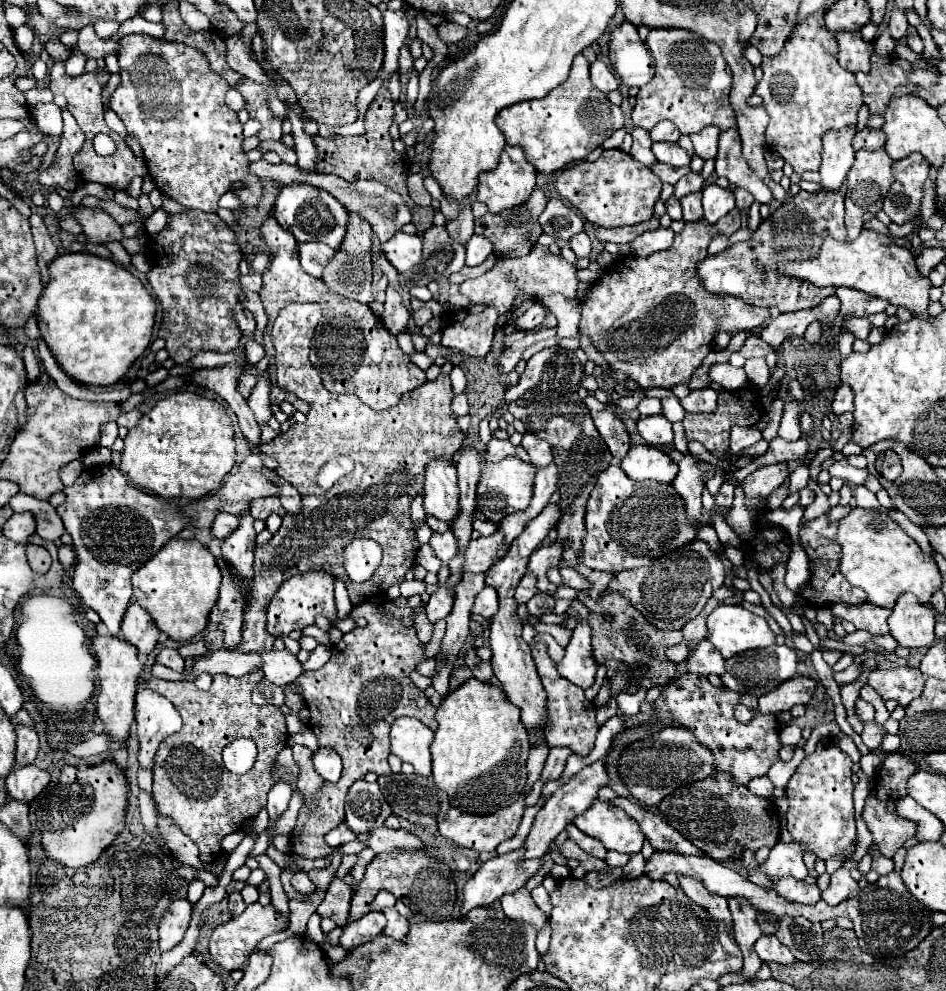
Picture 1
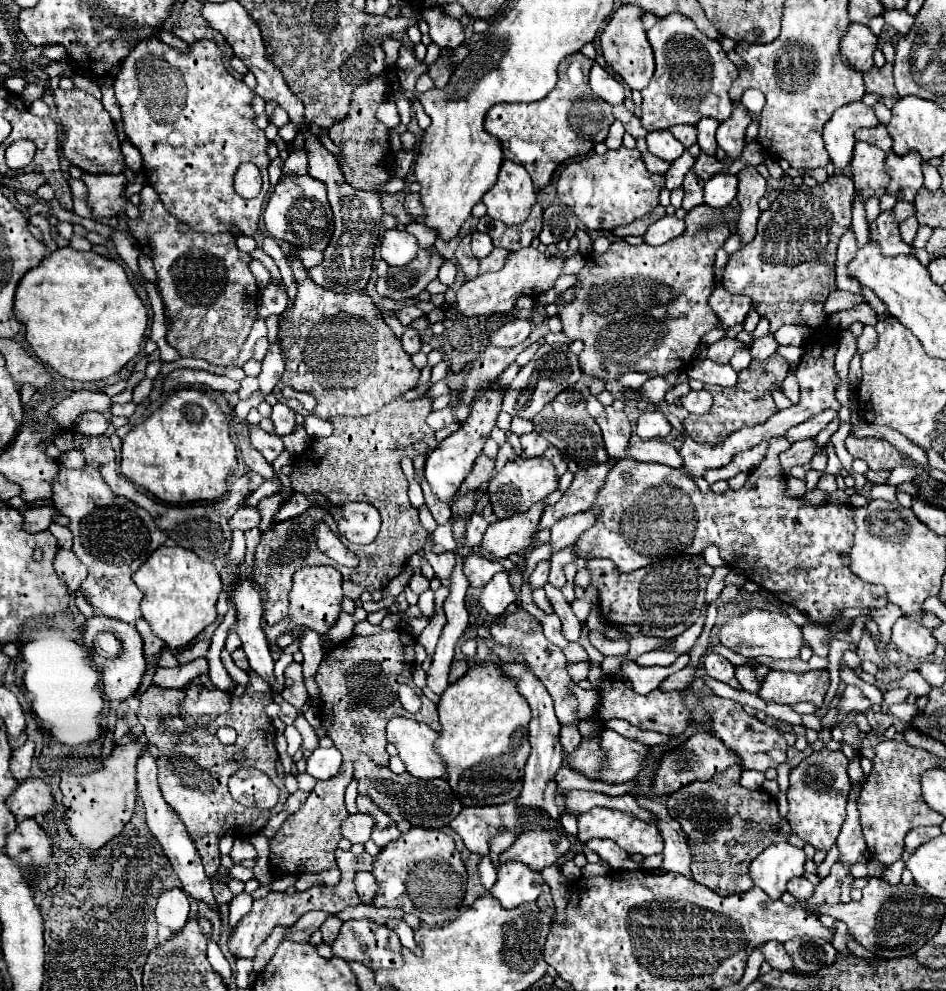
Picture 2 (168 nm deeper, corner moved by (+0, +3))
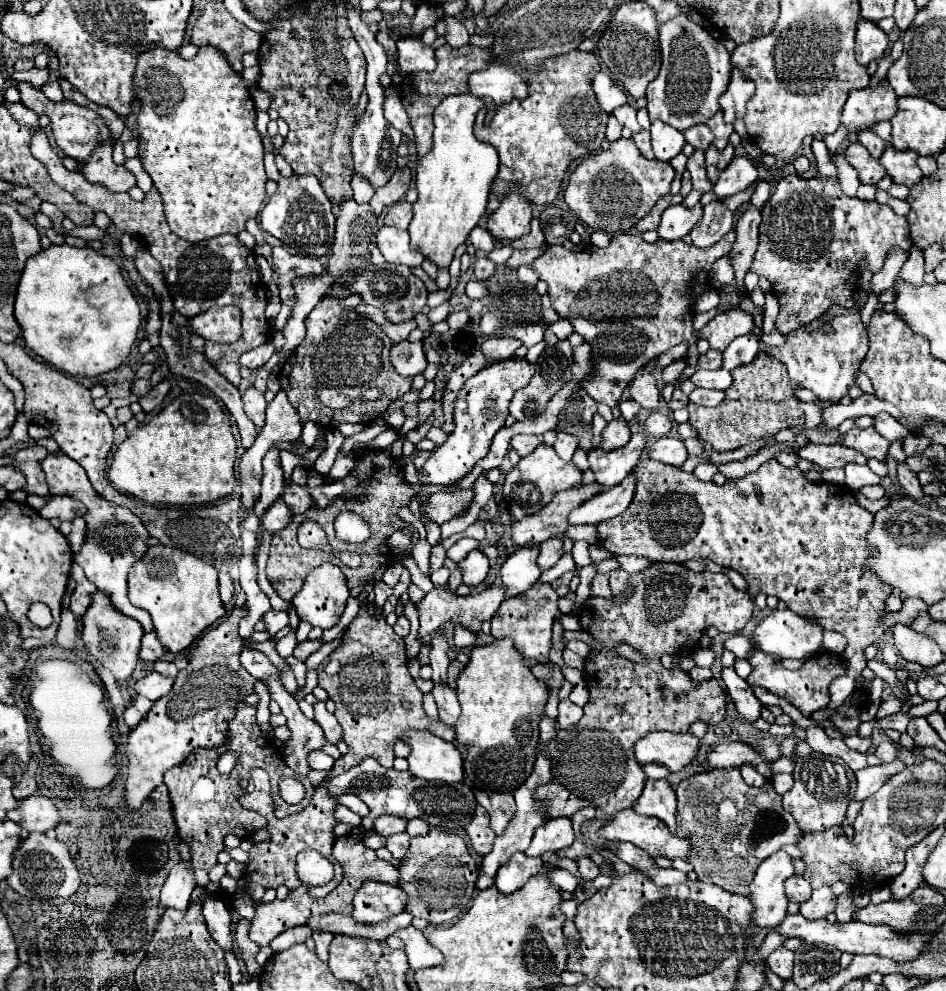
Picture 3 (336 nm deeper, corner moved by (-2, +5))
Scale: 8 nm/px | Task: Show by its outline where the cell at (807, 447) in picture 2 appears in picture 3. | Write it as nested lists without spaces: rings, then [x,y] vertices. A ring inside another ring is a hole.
[[[807,443],[805,447],[799,449],[799,457],[809,459],[811,463],[831,469],[831,467],[845,467],[847,463],[859,463],[865,465],[867,457],[863,457],[859,451],[843,447],[843,445],[815,445]]]

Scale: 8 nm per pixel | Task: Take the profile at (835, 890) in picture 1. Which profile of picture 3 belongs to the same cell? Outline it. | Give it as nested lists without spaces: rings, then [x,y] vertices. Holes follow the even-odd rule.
[[[821,887],[821,889],[813,891],[813,895],[811,895],[809,901],[805,901],[805,903],[799,905],[799,913],[805,919],[815,921],[815,919],[823,919],[829,913],[833,913],[835,905],[837,905],[837,899],[831,893],[831,887]]]

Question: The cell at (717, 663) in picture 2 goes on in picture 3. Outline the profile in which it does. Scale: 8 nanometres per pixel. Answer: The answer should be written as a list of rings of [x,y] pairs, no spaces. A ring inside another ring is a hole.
[[[733,667],[723,669],[723,683],[727,687],[727,693],[737,709],[737,713],[747,719],[749,723],[757,721],[761,715],[761,701],[755,697],[753,689],[747,685],[745,679],[741,679]]]

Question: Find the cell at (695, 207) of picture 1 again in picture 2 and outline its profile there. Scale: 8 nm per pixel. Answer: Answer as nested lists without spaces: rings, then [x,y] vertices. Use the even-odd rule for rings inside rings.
[[[689,171],[685,175],[683,189],[685,189],[685,197],[683,197],[683,209],[685,211],[691,211],[693,207],[703,205],[703,181],[699,177],[695,177],[693,171]]]

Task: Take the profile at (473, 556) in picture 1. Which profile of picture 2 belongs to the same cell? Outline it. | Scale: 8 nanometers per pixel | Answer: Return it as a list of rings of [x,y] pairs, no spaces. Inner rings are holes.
[[[545,501],[533,505],[533,509],[529,509],[527,513],[519,513],[509,519],[491,523],[479,547],[483,551],[489,551],[497,559],[509,557],[513,553],[523,553],[535,537],[535,529],[543,509],[545,509]]]

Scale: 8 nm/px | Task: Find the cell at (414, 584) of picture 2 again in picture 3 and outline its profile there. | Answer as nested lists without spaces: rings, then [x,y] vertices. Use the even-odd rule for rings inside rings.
[[[419,539],[419,541],[413,545],[411,557],[415,559],[415,563],[419,565],[419,569],[421,569],[423,573],[429,573],[429,551],[431,551],[431,545],[429,545],[425,539]]]

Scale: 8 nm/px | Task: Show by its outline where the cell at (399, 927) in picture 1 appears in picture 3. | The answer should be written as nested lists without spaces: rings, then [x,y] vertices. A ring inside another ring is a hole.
[[[407,927],[393,933],[387,939],[387,945],[391,949],[403,949],[407,953],[411,971],[419,971],[443,963],[443,953],[439,953],[431,943],[427,943],[425,933],[415,927]]]

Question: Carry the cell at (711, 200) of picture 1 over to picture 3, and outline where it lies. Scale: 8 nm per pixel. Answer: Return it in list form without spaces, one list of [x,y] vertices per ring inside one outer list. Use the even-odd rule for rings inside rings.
[[[733,157],[733,161],[727,165],[727,169],[713,185],[713,193],[717,193],[719,197],[729,197],[747,189],[755,179],[757,179],[757,169],[753,161],[747,157]]]

